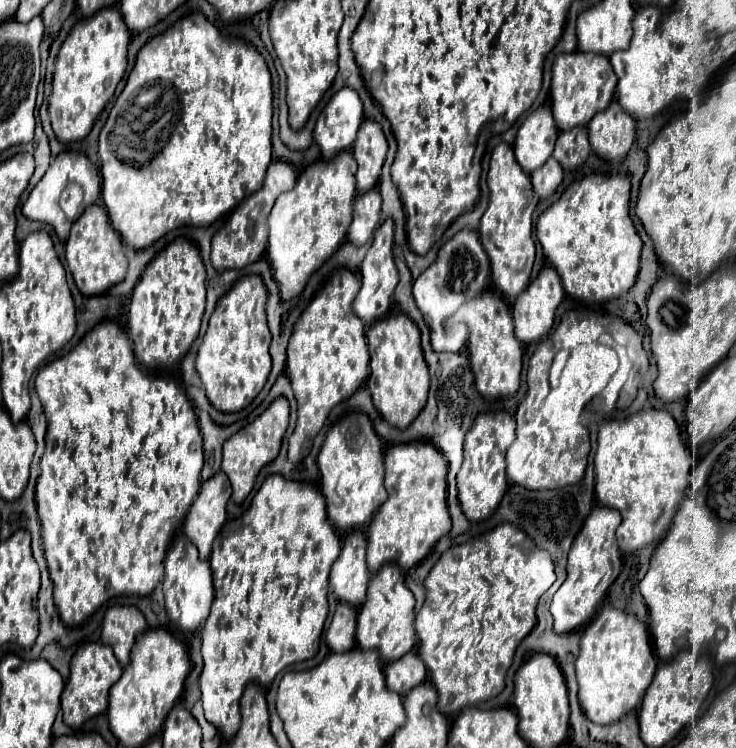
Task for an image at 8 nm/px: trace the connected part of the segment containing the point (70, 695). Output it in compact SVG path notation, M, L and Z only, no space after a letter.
M86 643L82 645L70 663L70 677L62 693L62 711L64 711L64 723L72 729L78 729L86 719L102 713L108 707L108 691L112 685L120 679L122 665L116 659L110 645L104 643Z

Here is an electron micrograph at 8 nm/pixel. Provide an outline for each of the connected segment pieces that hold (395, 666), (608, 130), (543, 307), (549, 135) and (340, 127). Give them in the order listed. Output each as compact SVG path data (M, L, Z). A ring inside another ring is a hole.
M416 651L406 653L398 661L386 663L384 673L388 687L394 689L398 695L406 695L412 687L426 681L426 665L416 655Z
M614 99L588 123L592 149L608 161L622 159L634 143L634 125L630 113L626 113Z
M544 267L512 307L516 337L522 343L542 339L552 329L554 311L562 299L564 289L558 273L552 267Z
M542 105L528 115L514 141L514 155L526 173L532 173L546 163L554 151L556 137L558 129L550 105Z
M342 87L324 107L314 127L314 139L324 159L334 157L340 149L350 149L362 117L364 111L358 93L350 87Z

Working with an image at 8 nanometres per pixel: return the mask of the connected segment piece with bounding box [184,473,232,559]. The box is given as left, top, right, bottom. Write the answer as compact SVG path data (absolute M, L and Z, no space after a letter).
M216 473L202 483L198 497L186 515L184 533L198 547L202 559L210 557L212 541L226 523L226 505L230 495L232 487L228 477L224 473Z

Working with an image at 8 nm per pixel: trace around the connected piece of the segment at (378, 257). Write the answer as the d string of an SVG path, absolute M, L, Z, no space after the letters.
M386 219L376 231L374 231L374 239L372 245L360 265L360 279L362 279L362 289L358 291L356 299L354 299L354 313L364 319L366 323L380 319L388 313L390 307L390 299L392 293L398 285L398 271L396 271L396 263L394 263L394 255L392 255L392 245L394 245L394 221Z

